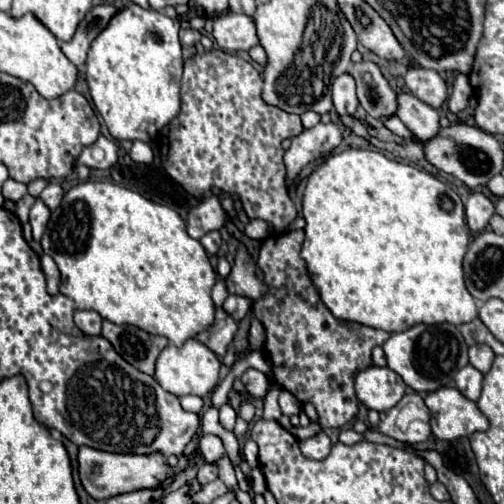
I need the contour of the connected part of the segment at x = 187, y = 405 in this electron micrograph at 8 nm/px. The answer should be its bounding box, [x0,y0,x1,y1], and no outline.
[180,395,204,413]

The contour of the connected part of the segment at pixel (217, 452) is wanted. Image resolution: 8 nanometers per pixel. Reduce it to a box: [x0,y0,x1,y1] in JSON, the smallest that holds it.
[198,435,224,463]

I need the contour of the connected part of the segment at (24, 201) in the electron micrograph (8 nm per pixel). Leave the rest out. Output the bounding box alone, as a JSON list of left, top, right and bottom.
[16,193,34,223]

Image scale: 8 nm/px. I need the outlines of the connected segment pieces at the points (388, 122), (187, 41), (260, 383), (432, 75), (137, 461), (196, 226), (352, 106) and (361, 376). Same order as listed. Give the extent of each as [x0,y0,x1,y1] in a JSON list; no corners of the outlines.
[[384,117,412,139],[180,29,200,47],[240,369,268,399],[406,67,448,109],[78,447,174,499],[186,195,226,239],[332,73,358,117],[356,365,404,409]]

